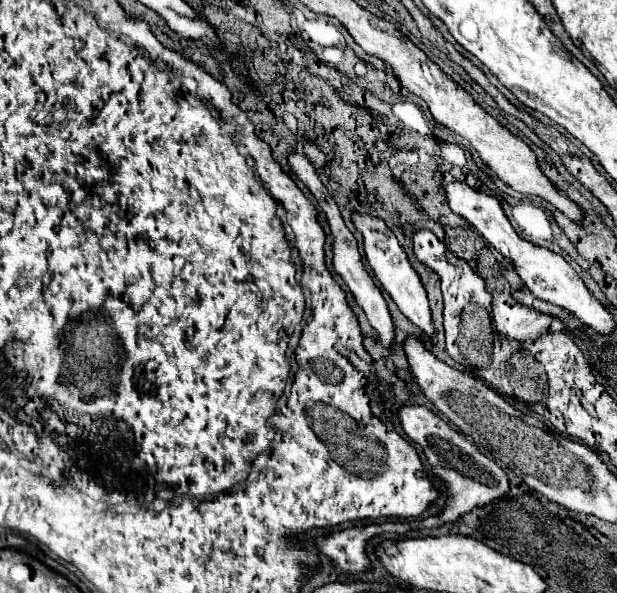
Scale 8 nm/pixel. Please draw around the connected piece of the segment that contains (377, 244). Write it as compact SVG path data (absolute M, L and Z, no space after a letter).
M354 215L354 225L364 237L364 253L366 253L368 265L374 271L380 285L384 287L384 291L392 297L392 301L398 305L398 309L404 313L404 317L410 319L424 333L426 339L434 339L434 325L430 319L430 307L428 307L426 291L420 283L418 273L408 263L404 249L400 247L398 239L390 231L390 227L384 221L380 221L378 217L368 217L368 215Z

